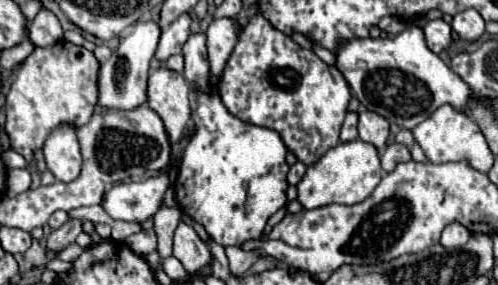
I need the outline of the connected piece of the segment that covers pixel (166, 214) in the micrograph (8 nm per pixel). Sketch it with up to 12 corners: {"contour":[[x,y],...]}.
{"contour":[[161,207],[153,229],[161,259],[171,255],[173,231],[181,221],[177,207]]}

